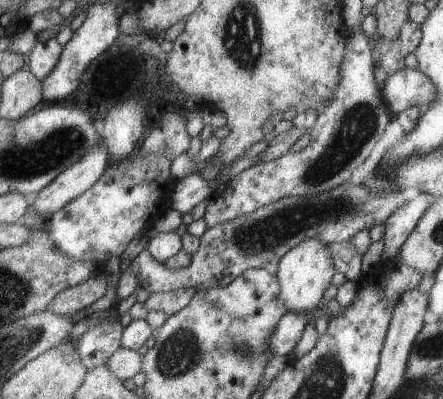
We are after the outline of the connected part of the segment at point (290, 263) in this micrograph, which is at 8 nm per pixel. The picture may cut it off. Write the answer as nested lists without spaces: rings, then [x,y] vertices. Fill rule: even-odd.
[[[317,238],[303,240],[293,249],[285,252],[279,260],[276,276],[280,281],[280,296],[284,299],[288,311],[313,312],[318,311],[317,305],[323,293],[331,285],[331,279],[336,273],[328,245]]]

